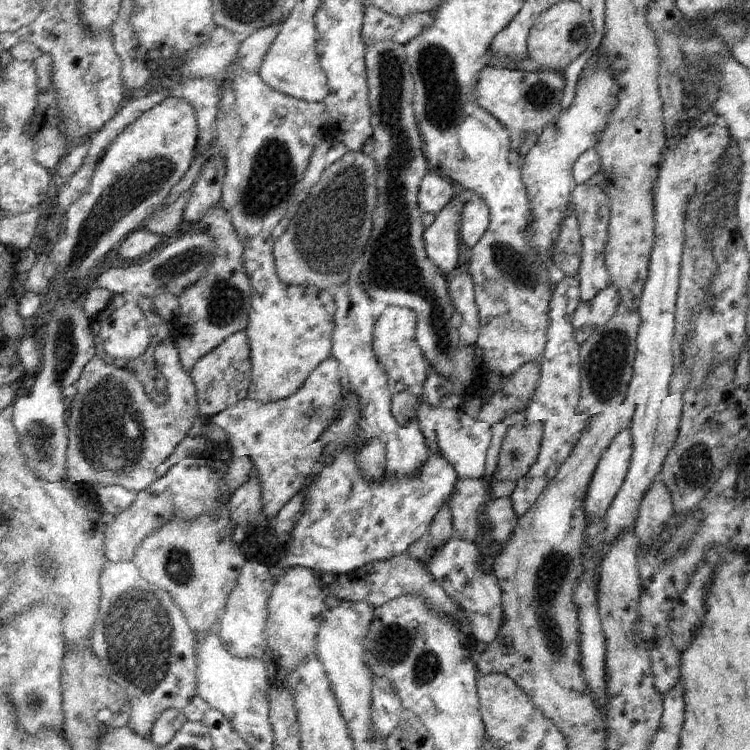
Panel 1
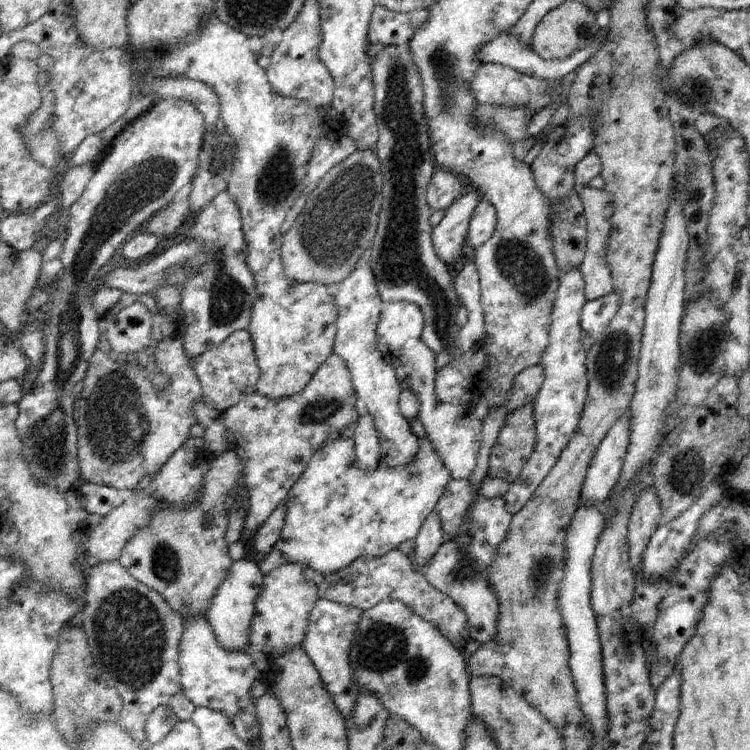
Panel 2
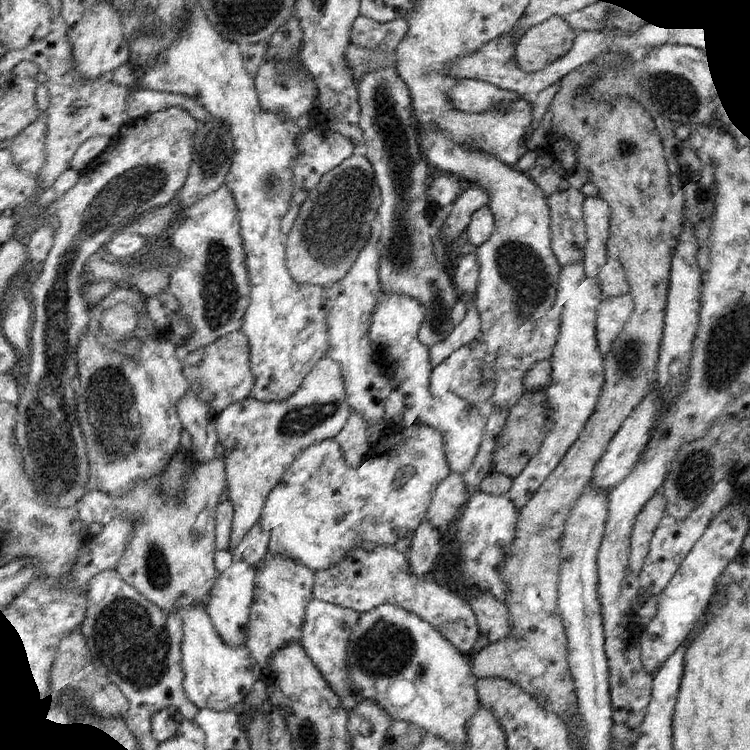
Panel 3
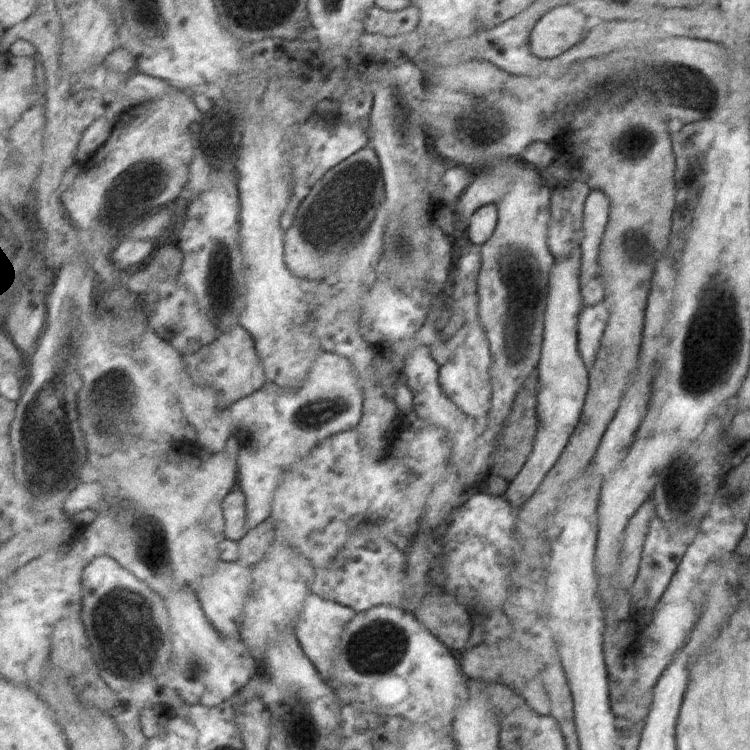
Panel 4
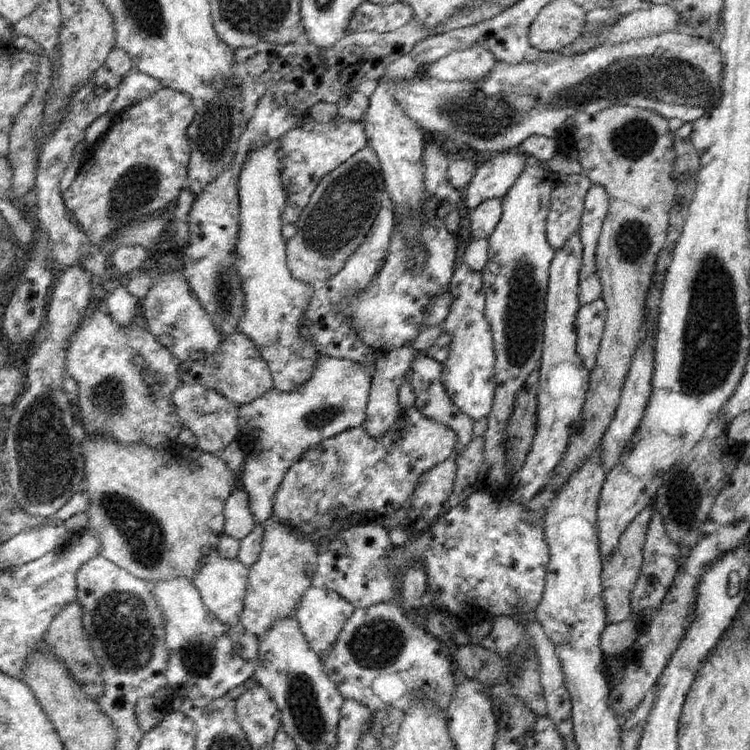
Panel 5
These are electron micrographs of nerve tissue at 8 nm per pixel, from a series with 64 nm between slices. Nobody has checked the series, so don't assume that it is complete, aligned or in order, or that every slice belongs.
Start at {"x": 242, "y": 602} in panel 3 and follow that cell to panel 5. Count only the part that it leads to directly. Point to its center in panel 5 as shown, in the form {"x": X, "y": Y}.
{"x": 224, "y": 581}

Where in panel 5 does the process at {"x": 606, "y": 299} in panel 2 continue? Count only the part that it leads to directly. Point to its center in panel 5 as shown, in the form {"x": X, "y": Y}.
{"x": 591, "y": 320}

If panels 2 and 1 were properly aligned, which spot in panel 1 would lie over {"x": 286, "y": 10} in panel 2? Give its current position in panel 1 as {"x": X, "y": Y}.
{"x": 279, "y": 11}

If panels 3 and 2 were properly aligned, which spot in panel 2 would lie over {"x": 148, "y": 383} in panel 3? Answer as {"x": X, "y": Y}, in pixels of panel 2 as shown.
{"x": 153, "y": 382}

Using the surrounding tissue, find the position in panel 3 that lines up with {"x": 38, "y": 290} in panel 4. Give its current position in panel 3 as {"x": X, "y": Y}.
{"x": 24, "y": 280}

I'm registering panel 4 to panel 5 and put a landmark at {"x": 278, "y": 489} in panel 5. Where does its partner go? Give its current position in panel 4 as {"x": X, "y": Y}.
{"x": 274, "y": 489}

